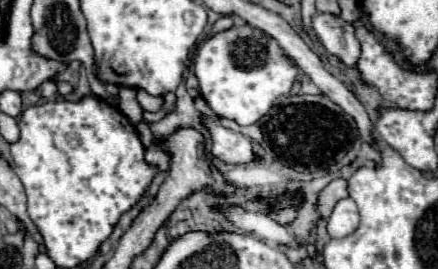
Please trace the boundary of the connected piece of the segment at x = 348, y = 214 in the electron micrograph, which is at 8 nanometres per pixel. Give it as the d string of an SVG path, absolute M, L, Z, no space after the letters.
M336 203L332 215L328 217L328 233L332 237L346 237L356 231L360 223L360 213L356 203Z

